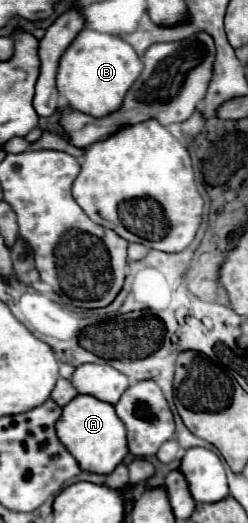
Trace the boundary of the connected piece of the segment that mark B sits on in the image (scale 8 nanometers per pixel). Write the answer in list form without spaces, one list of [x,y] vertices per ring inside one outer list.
[[[85,27],[73,39],[73,43],[67,47],[59,61],[57,89],[59,95],[63,95],[75,111],[87,113],[91,117],[105,117],[121,109],[125,93],[135,83],[141,69],[143,69],[141,59],[137,57],[133,47],[125,43],[121,37],[97,33]]]

